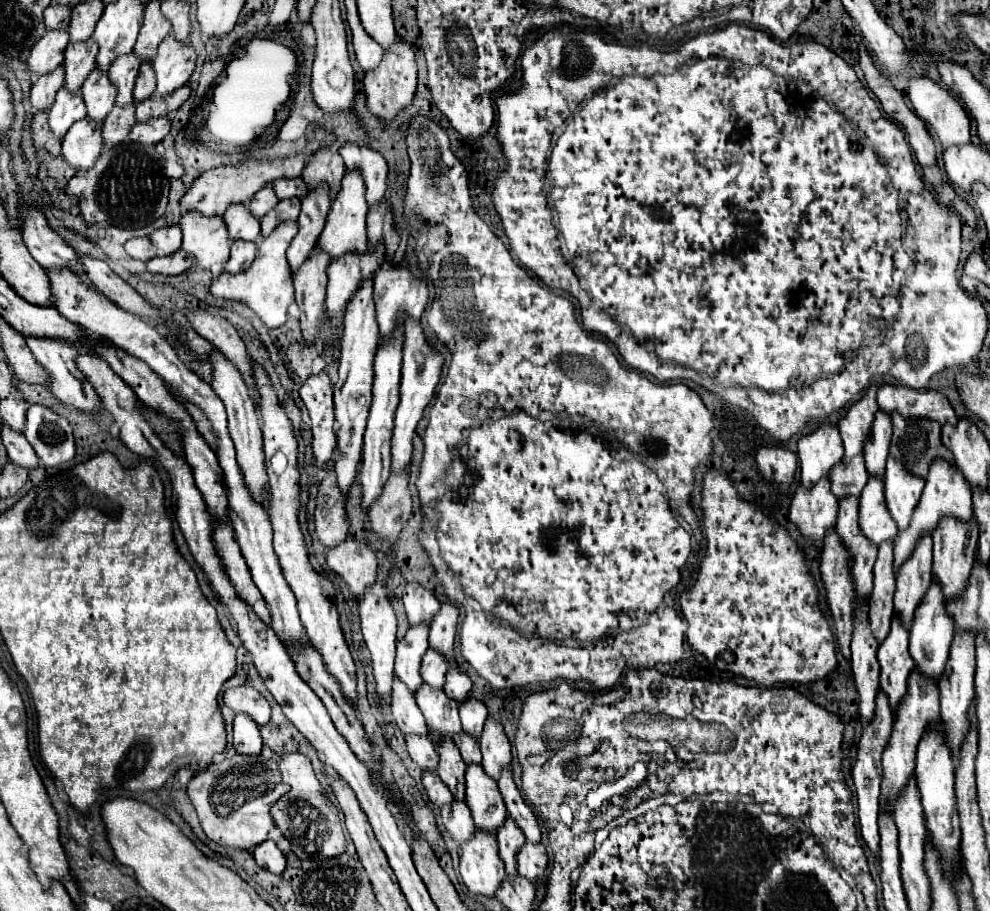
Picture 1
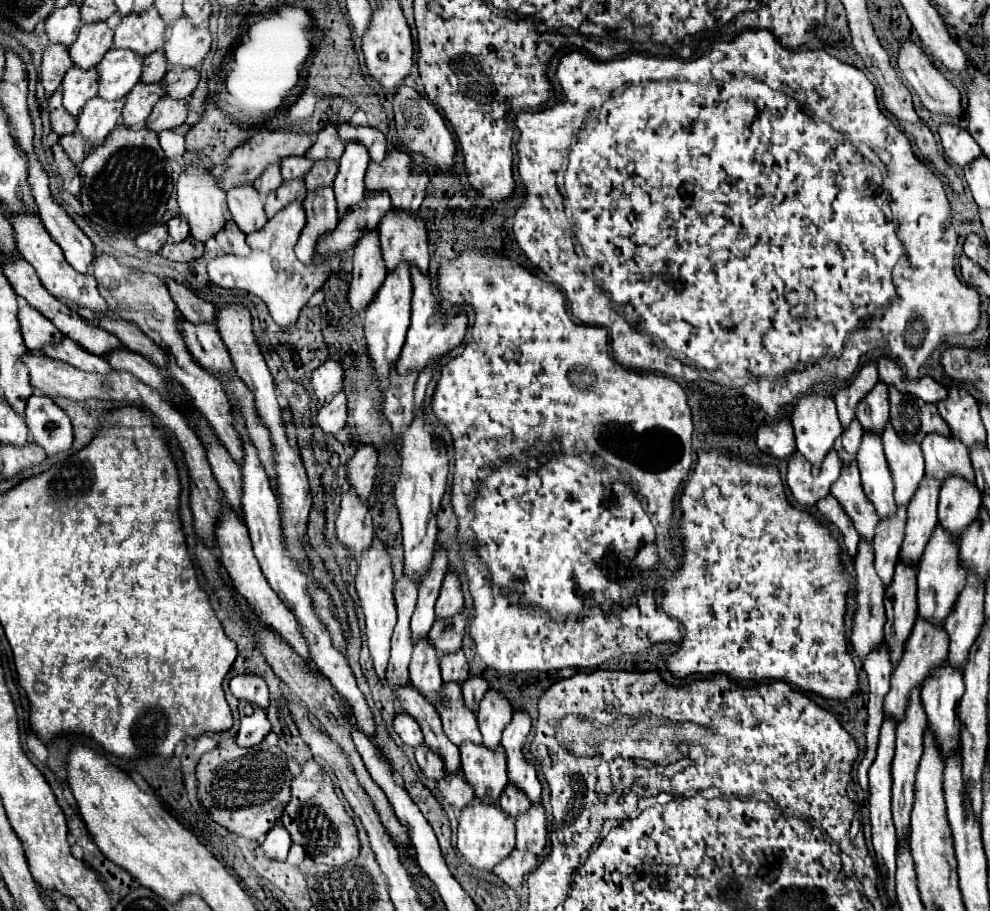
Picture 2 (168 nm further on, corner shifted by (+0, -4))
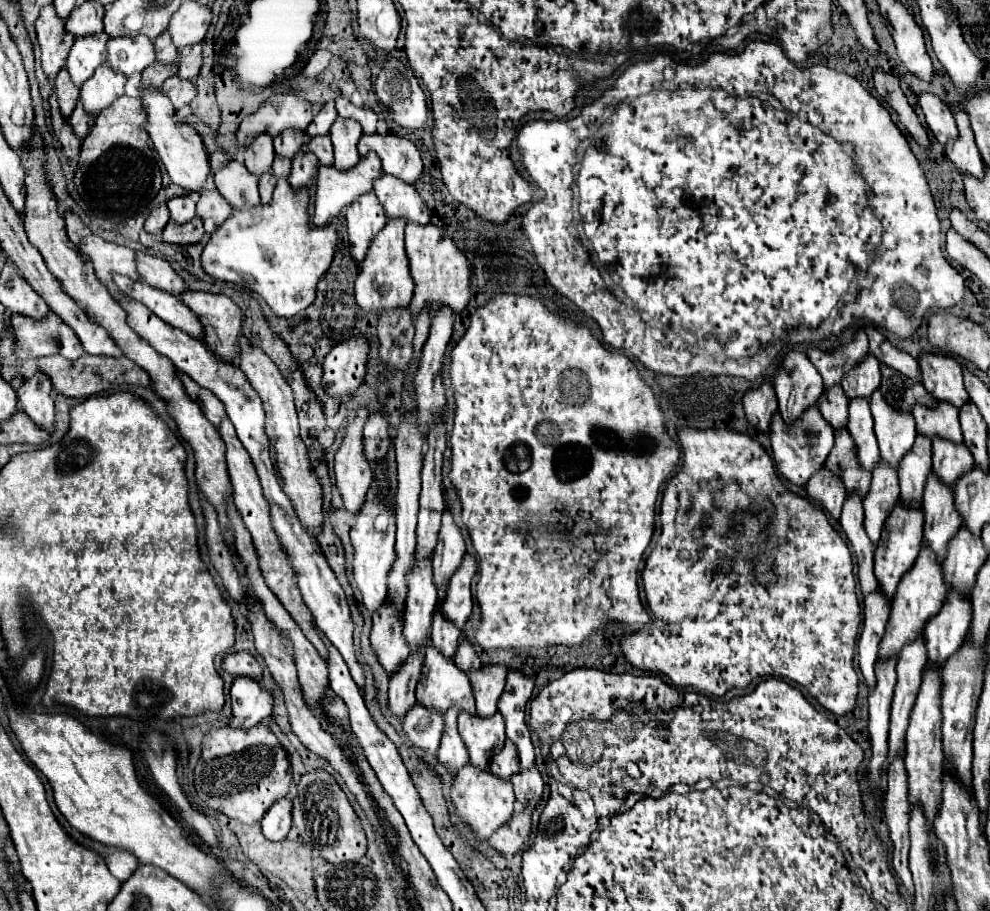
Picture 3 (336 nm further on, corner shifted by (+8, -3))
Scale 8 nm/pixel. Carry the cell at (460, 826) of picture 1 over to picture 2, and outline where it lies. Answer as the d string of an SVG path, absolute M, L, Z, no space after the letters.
M462 772L444 774L444 778L440 778L438 782L438 788L456 812L460 812L462 806L466 806L466 802L472 802L474 798L474 788L470 786L470 782L464 778Z

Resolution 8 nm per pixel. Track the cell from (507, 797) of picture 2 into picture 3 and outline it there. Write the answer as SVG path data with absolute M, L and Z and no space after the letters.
M506 741L504 749L500 753L496 753L496 757L492 757L490 761L490 771L498 777L504 777L504 779L510 779L516 771L520 769L520 763L518 763L518 755L516 755L516 749L510 741Z

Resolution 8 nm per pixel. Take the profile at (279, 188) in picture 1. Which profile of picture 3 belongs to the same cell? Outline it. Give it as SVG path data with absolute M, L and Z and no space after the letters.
M286 129L282 135L274 137L274 151L276 155L280 157L286 157L286 159L294 159L296 153L300 151L300 147L310 141L306 139L306 133L304 131L296 131L296 129Z

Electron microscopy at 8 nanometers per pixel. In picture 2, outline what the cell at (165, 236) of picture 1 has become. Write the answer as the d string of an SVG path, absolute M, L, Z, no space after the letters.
M172 218L172 220L168 220L168 228L170 228L170 242L182 242L190 234L186 218L182 218L182 220L180 218Z

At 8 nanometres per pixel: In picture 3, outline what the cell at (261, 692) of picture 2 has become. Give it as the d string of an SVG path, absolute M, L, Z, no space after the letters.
M250 653L226 655L226 659L222 661L222 669L226 673L230 673L234 679L236 677L250 677L254 681L262 679L262 667L258 665L258 661Z

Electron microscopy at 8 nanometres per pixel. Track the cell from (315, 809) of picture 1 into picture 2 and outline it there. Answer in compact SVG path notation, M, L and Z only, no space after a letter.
M308 760L302 766L302 774L292 780L292 800L282 812L280 822L290 832L292 842L304 846L316 864L342 866L360 856L360 840L354 820L348 816L342 800L338 798L328 772L314 760Z

